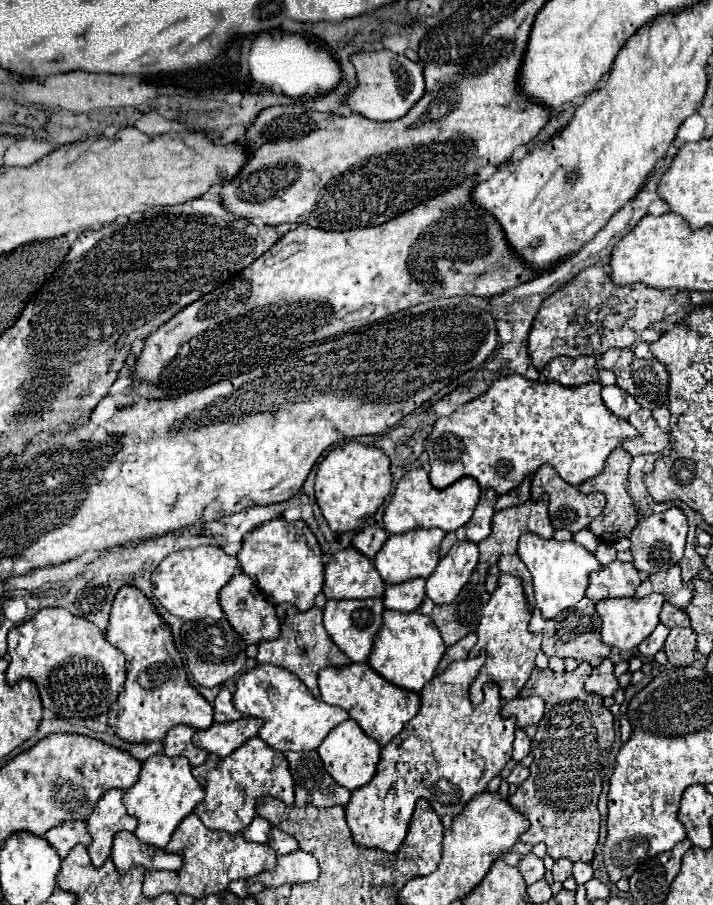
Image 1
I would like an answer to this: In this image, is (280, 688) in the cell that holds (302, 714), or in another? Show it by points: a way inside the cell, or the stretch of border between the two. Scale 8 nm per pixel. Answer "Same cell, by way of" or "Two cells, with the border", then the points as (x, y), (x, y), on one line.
Same cell, by way of (300, 714), (282, 699)

